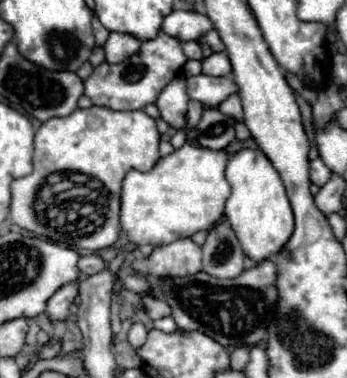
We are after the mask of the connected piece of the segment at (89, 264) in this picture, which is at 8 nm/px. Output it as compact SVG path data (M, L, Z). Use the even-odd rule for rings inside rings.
M96 254L80 256L80 260L78 260L78 270L80 270L80 274L86 274L86 276L92 276L92 274L104 270L106 266L108 264L100 256L96 256Z

